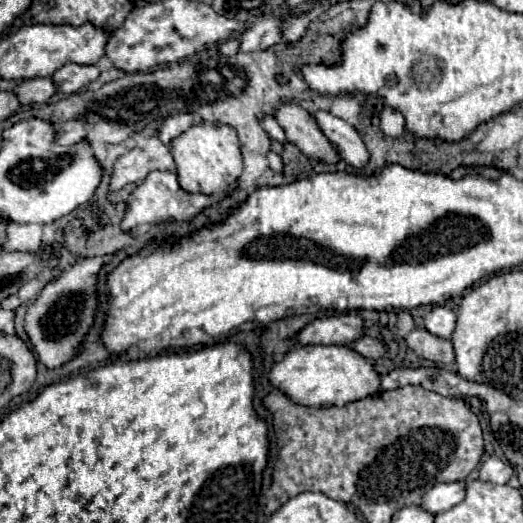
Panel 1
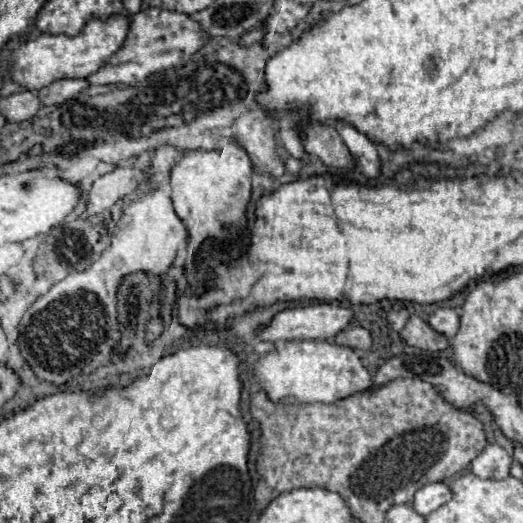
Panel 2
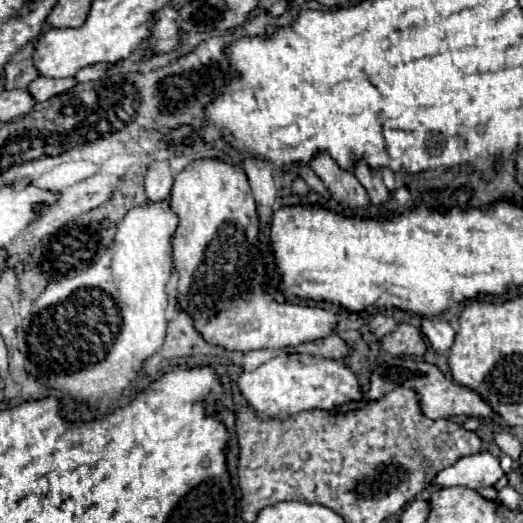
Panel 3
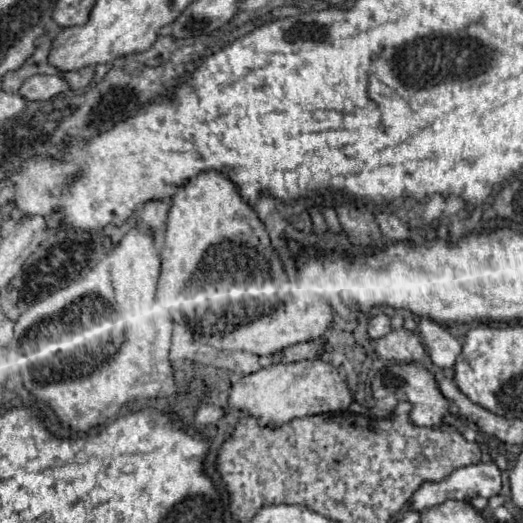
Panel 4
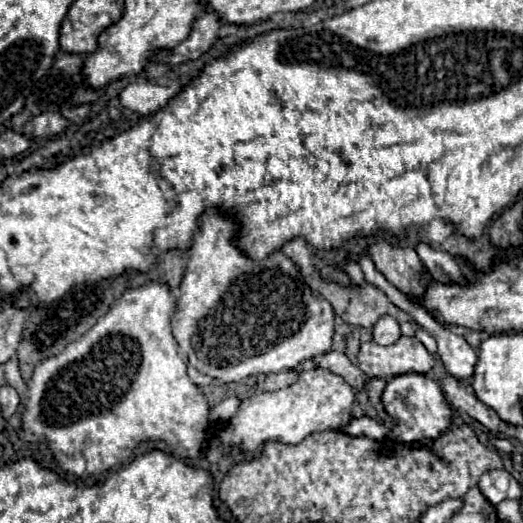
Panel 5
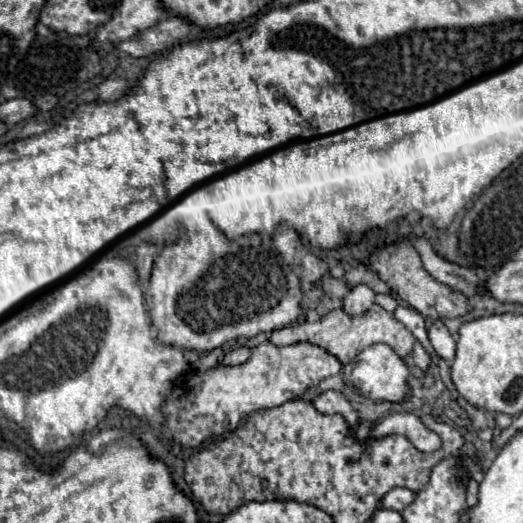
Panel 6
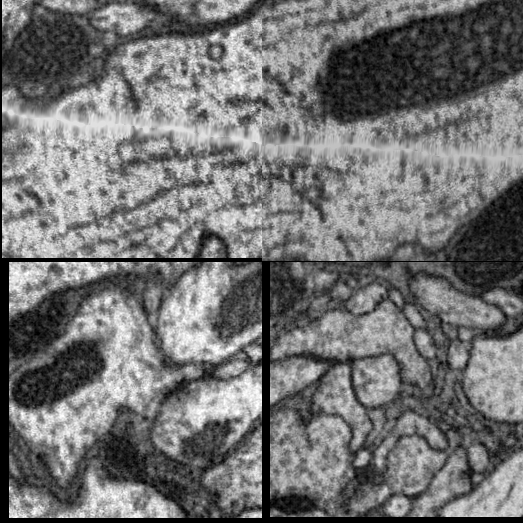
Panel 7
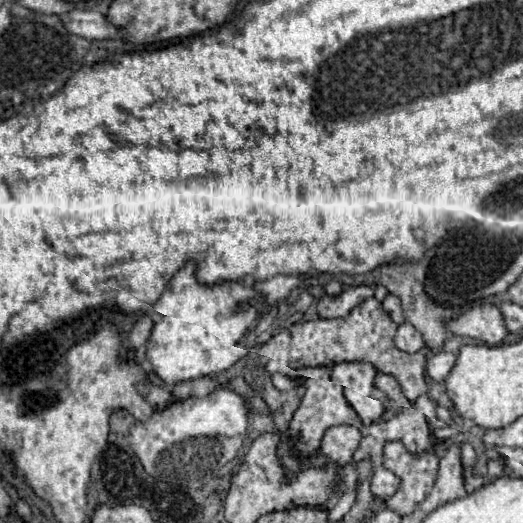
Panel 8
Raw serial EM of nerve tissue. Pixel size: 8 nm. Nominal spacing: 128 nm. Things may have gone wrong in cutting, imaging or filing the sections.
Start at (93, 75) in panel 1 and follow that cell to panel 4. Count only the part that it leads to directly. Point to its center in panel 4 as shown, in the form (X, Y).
(40, 88)

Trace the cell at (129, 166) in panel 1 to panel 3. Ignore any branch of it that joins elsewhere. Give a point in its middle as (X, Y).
(72, 202)

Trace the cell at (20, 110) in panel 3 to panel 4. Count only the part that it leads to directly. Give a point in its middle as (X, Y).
(3, 105)

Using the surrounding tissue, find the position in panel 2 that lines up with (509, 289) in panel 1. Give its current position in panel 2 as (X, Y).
(512, 281)

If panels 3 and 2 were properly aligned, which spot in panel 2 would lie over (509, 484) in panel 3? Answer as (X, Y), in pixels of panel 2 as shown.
(512, 476)

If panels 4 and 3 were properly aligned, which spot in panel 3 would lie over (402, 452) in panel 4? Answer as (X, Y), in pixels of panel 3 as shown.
(398, 445)

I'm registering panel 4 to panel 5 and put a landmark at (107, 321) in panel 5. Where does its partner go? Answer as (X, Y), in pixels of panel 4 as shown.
(82, 293)

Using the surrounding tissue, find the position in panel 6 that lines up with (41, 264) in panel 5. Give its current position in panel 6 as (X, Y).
(22, 249)

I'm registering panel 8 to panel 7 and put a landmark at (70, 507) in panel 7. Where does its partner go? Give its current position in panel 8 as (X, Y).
(69, 518)

